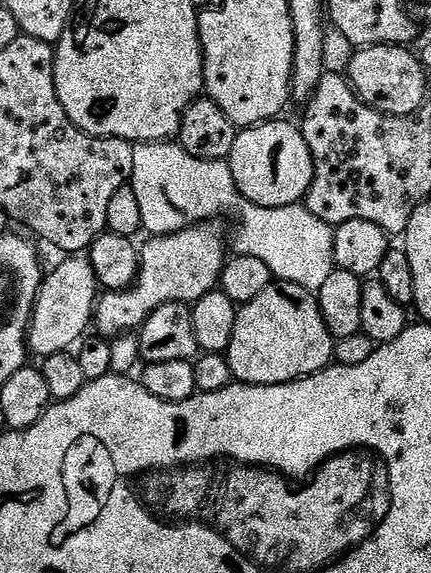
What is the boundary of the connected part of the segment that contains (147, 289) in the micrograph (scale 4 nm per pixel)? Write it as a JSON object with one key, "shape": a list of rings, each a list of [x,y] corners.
{"shape":[[[205,222],[203,224],[195,224],[192,228],[184,228],[180,232],[172,232],[169,236],[152,236],[145,242],[144,248],[139,249],[140,254],[140,273],[136,276],[136,283],[132,285],[130,290],[122,292],[105,291],[103,295],[96,301],[96,310],[94,313],[94,328],[99,335],[105,338],[115,338],[121,334],[127,333],[129,330],[139,329],[140,325],[148,318],[148,313],[153,312],[158,306],[169,304],[170,302],[178,302],[180,304],[191,305],[193,302],[200,300],[207,292],[213,291],[220,283],[220,275],[226,263],[226,255],[224,256],[224,248],[226,252],[226,232],[224,236],[224,228],[220,222]]]}

